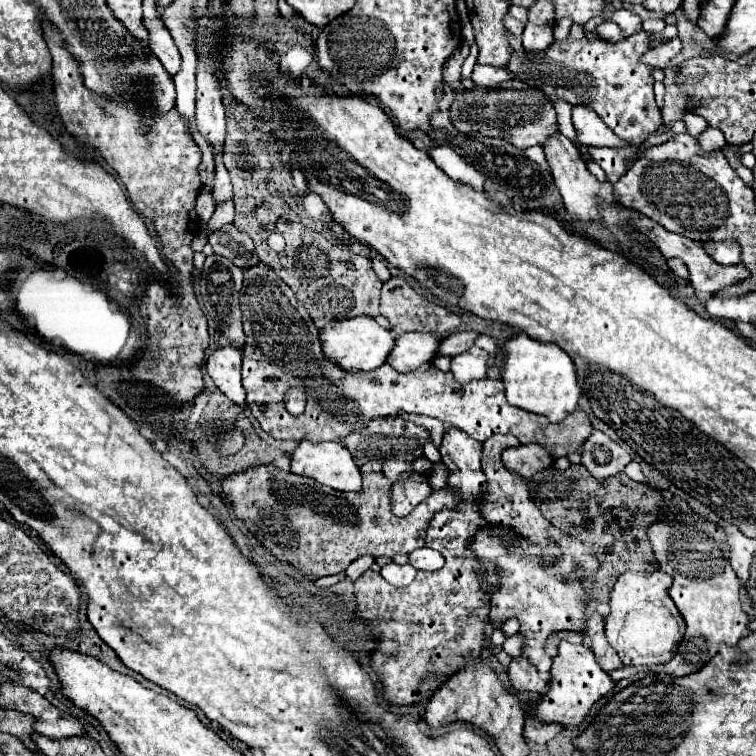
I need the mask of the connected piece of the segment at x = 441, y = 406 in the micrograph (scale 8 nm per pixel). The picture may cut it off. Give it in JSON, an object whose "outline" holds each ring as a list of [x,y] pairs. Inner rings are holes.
{"outline":[[[259,262],[251,268],[245,268],[243,276],[245,278],[241,290],[241,314],[243,314],[243,332],[247,336],[247,346],[243,346],[243,386],[247,390],[247,402],[251,414],[259,420],[261,428],[277,440],[293,440],[293,442],[311,440],[313,444],[327,440],[341,440],[343,436],[349,436],[359,428],[365,428],[375,418],[399,416],[399,412],[407,412],[407,414],[425,414],[445,422],[445,426],[461,428],[477,442],[485,442],[493,434],[513,434],[521,444],[531,444],[531,442],[541,444],[553,456],[559,458],[573,454],[579,448],[579,444],[583,444],[589,438],[593,430],[587,414],[583,410],[575,410],[559,424],[549,422],[549,432],[547,432],[547,420],[543,416],[507,404],[501,380],[485,378],[485,380],[473,380],[469,384],[459,384],[451,372],[441,372],[433,362],[421,364],[417,370],[407,374],[395,372],[393,368],[389,368],[389,364],[383,364],[373,372],[347,372],[343,368],[337,368],[337,364],[327,360],[327,356],[323,354],[319,328],[313,324],[309,312],[299,306],[295,292],[287,288],[287,284],[279,280],[279,276],[275,276],[273,268],[269,268],[265,262]],[[291,388],[299,388],[307,394],[307,406],[301,416],[291,416],[285,408],[285,394]]]}

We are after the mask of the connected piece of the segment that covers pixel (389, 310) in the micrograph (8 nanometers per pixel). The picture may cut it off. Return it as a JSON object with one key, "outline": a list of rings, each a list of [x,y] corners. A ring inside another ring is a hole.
{"outline":[[[393,276],[383,284],[383,288],[381,288],[381,314],[391,322],[391,330],[395,332],[395,336],[401,336],[405,332],[445,334],[445,332],[453,332],[461,324],[461,318],[457,314],[453,314],[445,306],[439,306],[439,304],[427,300],[401,276]]]}

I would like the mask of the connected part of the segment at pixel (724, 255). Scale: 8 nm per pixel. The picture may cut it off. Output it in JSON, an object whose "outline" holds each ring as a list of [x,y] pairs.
{"outline":[[[719,242],[719,244],[705,244],[707,254],[717,262],[717,264],[739,264],[741,248],[735,242]]]}

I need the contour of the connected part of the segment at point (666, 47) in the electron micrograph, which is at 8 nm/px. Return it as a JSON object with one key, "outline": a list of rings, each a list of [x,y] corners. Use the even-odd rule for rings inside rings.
{"outline":[[[673,38],[667,44],[663,44],[659,48],[653,48],[651,52],[647,52],[643,56],[643,62],[647,62],[647,64],[657,66],[657,68],[663,70],[663,66],[667,66],[671,62],[671,58],[675,58],[679,52],[681,52],[681,40]]]}

